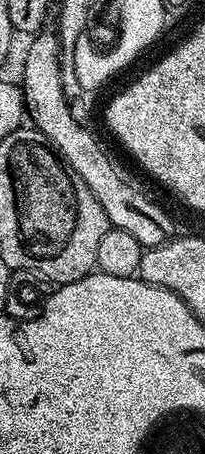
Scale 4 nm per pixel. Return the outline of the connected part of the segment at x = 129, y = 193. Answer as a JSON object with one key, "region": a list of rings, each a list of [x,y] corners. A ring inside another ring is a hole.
{"region":[[[39,32],[35,34],[32,48],[29,49],[28,60],[24,63],[20,85],[26,96],[26,109],[28,118],[41,134],[50,141],[50,145],[62,155],[67,166],[71,166],[88,184],[88,192],[96,196],[100,208],[104,208],[104,216],[110,221],[115,230],[129,232],[136,236],[140,244],[147,246],[159,246],[169,242],[175,237],[174,222],[145,194],[137,190],[130,182],[122,179],[120,171],[114,167],[112,159],[106,155],[106,150],[89,134],[83,123],[74,119],[70,111],[68,100],[64,96],[64,84],[62,83],[62,59],[57,33]]]}

